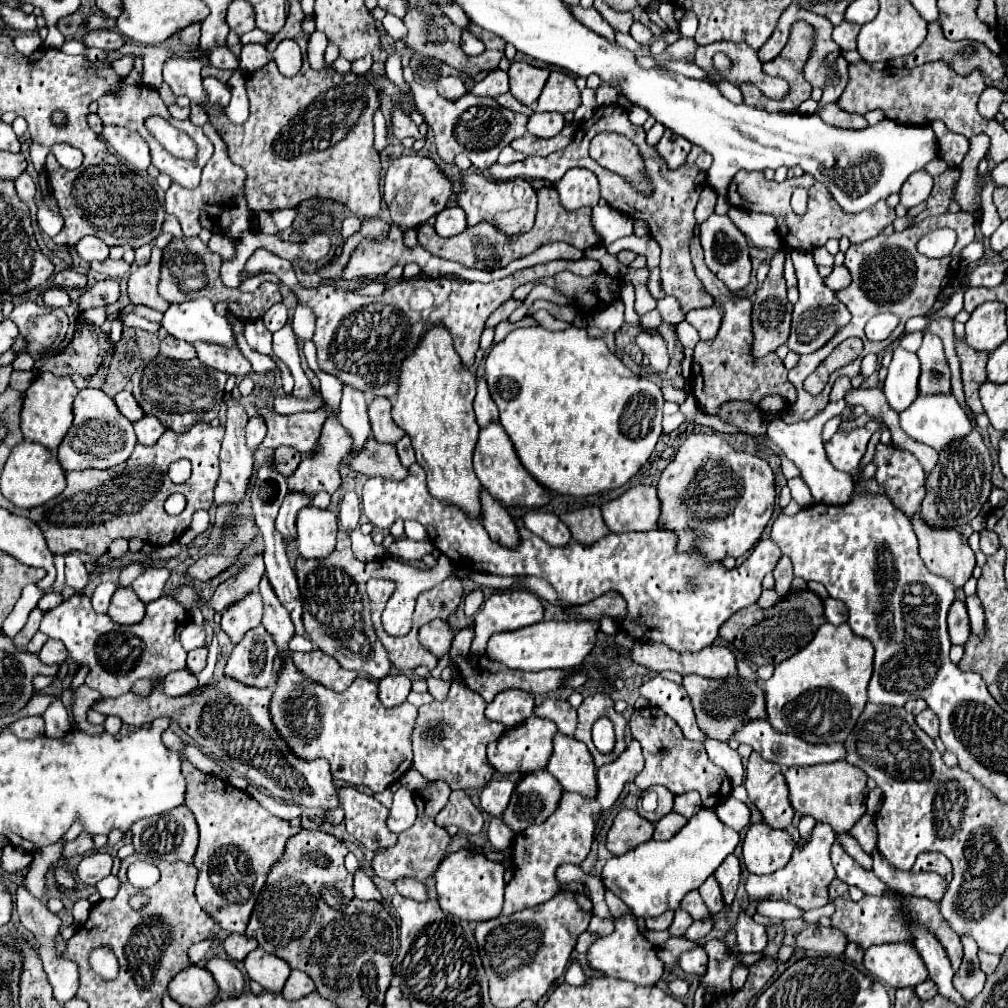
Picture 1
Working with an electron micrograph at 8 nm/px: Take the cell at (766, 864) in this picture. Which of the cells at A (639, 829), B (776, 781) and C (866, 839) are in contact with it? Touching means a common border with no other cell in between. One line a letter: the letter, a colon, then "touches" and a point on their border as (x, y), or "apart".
A: apart
B: touches (773, 826)
C: apart

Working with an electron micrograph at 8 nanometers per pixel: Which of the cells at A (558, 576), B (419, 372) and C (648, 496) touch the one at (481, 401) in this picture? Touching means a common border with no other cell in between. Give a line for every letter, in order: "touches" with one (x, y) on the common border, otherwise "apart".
A: apart
B: touches (472, 403)
C: apart

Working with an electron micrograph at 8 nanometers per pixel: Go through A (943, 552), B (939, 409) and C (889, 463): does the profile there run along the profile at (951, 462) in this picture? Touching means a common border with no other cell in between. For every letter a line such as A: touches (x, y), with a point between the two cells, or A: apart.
A: touches (933, 525)
B: touches (956, 440)
C: touches (924, 493)

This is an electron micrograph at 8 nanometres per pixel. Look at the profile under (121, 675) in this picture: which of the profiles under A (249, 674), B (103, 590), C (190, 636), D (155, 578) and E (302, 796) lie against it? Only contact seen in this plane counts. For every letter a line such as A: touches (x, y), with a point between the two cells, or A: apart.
A: apart
B: touches (95, 610)
C: touches (179, 638)
D: touches (156, 599)
E: touches (116, 696)

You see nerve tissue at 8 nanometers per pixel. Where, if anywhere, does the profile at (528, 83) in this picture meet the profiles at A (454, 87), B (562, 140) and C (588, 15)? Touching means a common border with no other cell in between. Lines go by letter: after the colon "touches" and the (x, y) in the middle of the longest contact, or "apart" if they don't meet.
A: apart
B: apart
C: apart

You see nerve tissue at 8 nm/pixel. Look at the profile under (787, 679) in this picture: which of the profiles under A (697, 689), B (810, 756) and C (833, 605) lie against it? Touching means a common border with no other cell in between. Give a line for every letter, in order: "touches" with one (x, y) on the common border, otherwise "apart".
A: touches (765, 696)
B: touches (800, 736)
C: touches (835, 624)

